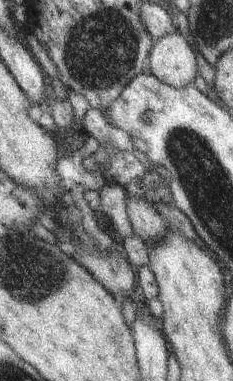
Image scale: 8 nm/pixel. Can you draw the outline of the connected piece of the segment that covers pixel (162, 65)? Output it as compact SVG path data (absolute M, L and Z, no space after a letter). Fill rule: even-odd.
M175 30L154 41L148 59L151 73L171 87L185 87L199 75L193 49Z

